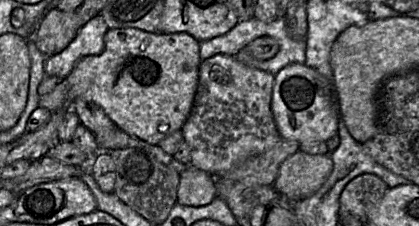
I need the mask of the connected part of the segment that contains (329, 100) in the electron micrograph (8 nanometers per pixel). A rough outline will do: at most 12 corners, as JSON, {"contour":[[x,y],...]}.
{"contour":[[305,64],[275,75],[271,111],[285,140],[338,133],[332,84]]}

